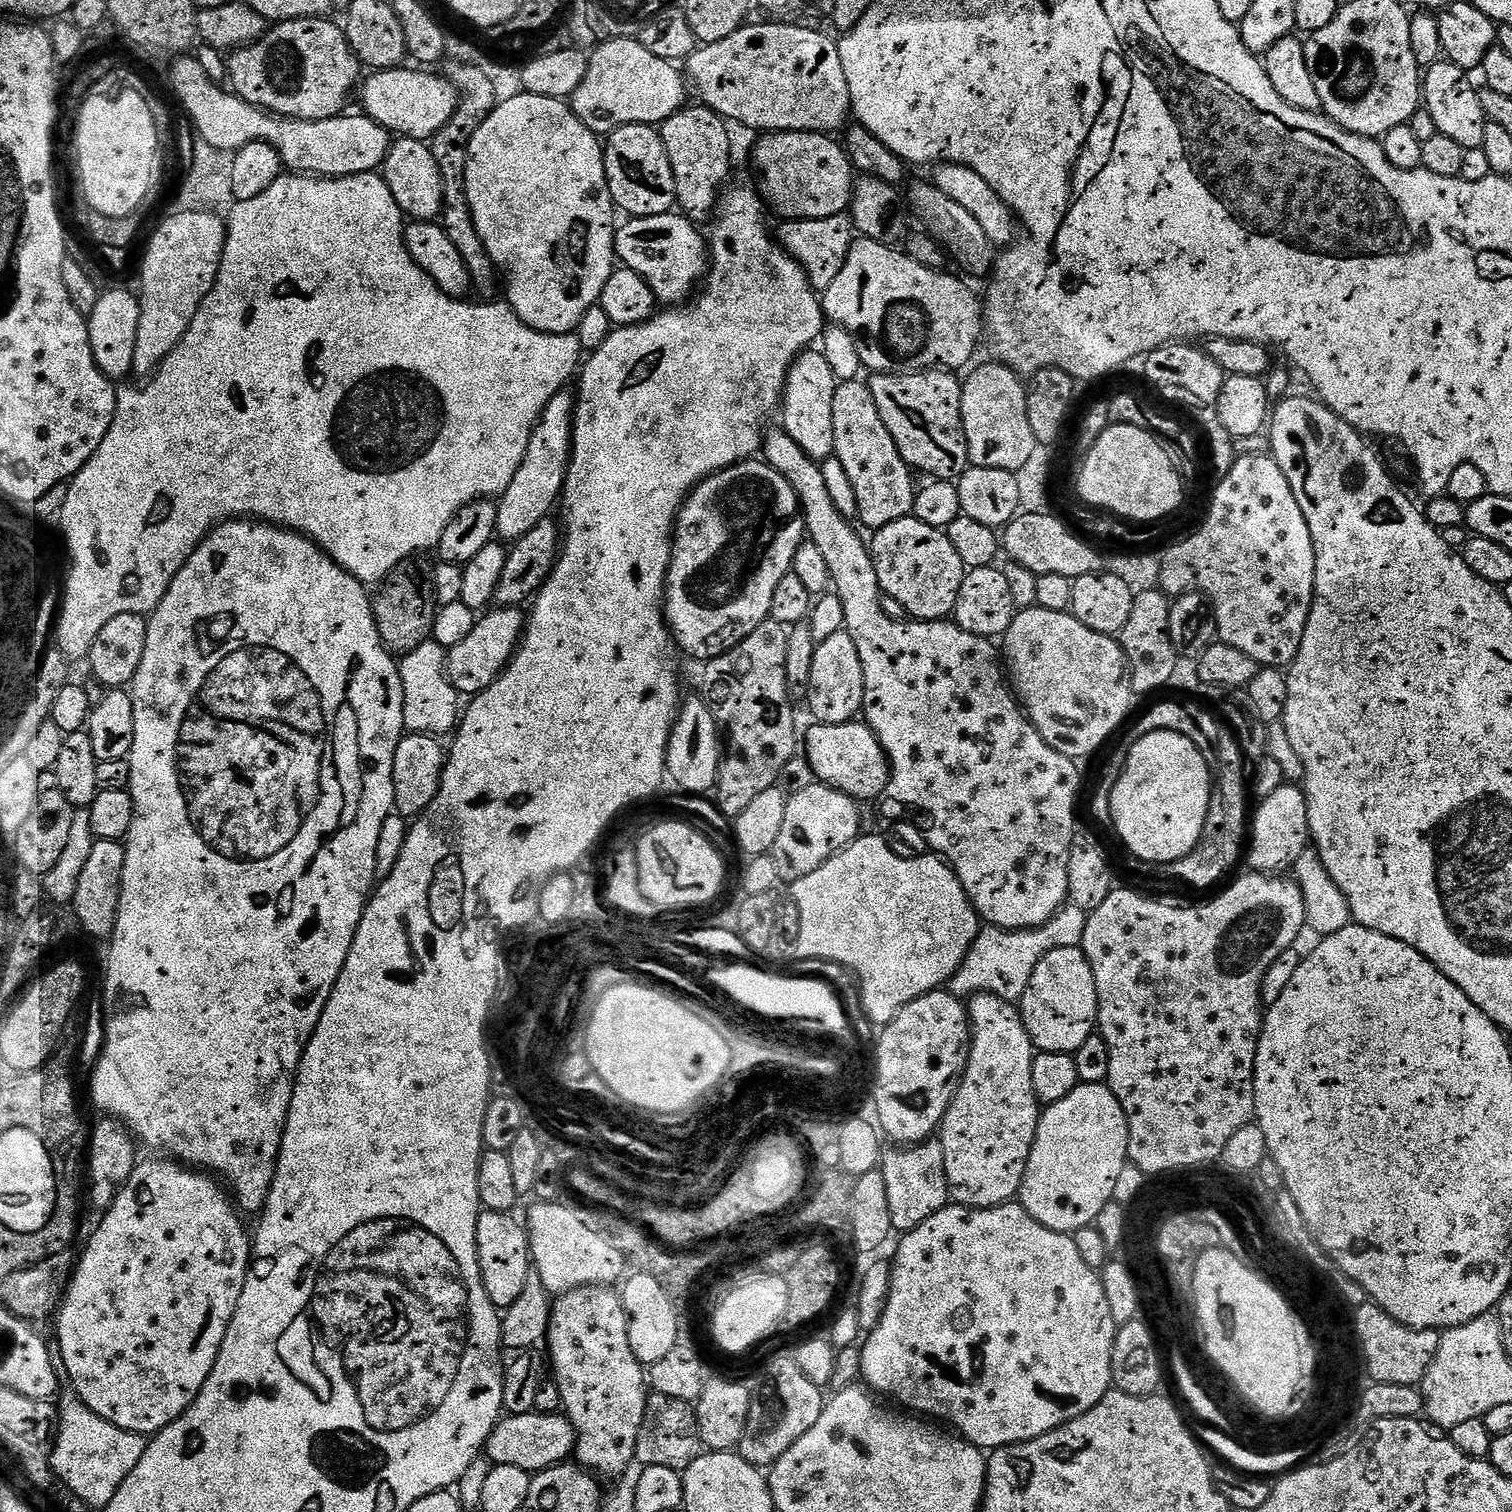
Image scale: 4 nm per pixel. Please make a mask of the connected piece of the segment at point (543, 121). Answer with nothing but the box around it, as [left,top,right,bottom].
[466,91,618,334]

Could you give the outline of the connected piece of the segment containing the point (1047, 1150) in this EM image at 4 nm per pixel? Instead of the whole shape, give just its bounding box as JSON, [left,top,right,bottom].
[1018,1084,1128,1234]

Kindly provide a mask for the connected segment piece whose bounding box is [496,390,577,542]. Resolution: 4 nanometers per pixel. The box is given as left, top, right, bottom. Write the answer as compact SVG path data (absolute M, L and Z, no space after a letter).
M562 390L550 398L546 410L542 410L540 420L534 426L530 446L526 446L526 458L518 466L518 474L506 486L503 496L496 504L496 536L504 542L521 540L538 522L553 515L552 507L557 507L564 491L568 463L572 457L572 415L576 412L577 397Z

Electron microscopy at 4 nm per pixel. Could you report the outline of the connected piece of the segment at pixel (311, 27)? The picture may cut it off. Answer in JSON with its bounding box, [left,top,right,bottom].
[227,16,362,120]

